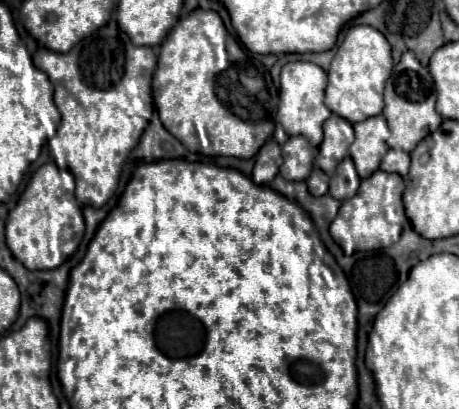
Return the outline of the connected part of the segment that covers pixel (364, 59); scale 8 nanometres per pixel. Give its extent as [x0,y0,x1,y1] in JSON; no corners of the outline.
[324,26,394,124]

